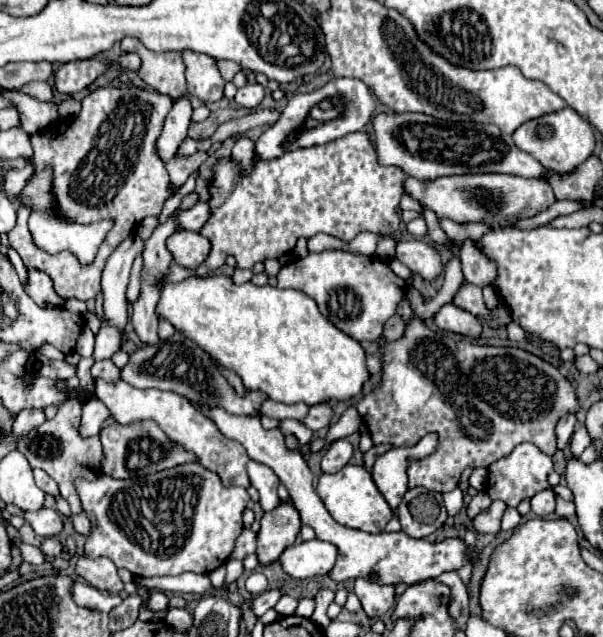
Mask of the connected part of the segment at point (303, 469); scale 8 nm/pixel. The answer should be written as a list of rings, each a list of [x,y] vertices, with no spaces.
[[[204,411],[204,413],[216,423],[216,427],[220,427],[222,435],[228,435],[228,439],[240,441],[246,447],[250,459],[268,465],[278,475],[278,479],[286,485],[286,489],[294,501],[294,507],[300,513],[302,523],[310,525],[316,531],[318,539],[328,541],[338,547],[338,551],[340,551],[338,563],[330,571],[330,579],[334,579],[336,583],[364,577],[364,579],[372,579],[374,583],[394,583],[394,585],[408,583],[408,585],[412,585],[422,579],[438,577],[444,571],[456,571],[464,565],[464,561],[466,561],[464,547],[466,545],[462,539],[444,539],[440,543],[428,543],[424,539],[408,537],[404,531],[400,531],[400,533],[382,531],[378,535],[372,535],[372,533],[350,529],[350,527],[336,523],[312,485],[312,471],[308,469],[304,457],[300,453],[286,449],[284,435],[278,429],[266,431],[260,425],[260,419],[240,419],[238,415],[224,415],[224,411]]]

